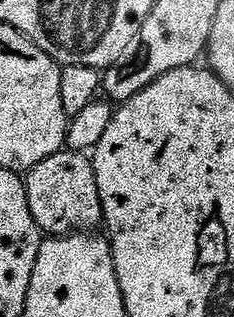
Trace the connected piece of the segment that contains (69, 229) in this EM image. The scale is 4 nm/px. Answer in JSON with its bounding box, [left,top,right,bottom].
[23,147,102,235]

